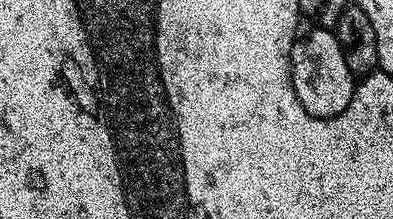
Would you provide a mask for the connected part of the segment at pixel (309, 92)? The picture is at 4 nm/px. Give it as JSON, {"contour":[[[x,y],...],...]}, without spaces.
{"contour":[[[313,29],[309,34],[302,36],[293,46],[289,55],[289,78],[293,81],[293,90],[299,99],[299,103],[312,117],[338,117],[344,109],[349,108],[355,88],[355,74],[348,69],[344,59],[344,51],[336,32],[329,29]]]}

